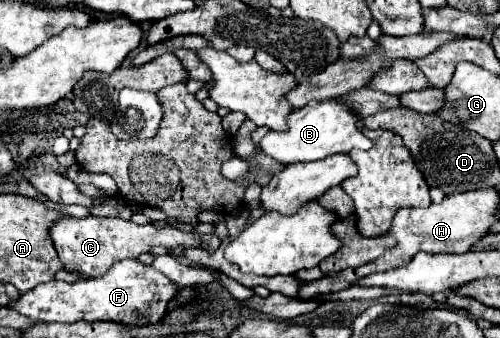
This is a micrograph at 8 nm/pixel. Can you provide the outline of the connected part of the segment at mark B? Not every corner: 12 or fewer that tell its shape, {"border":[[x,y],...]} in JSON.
{"border":[[337,98],[291,112],[261,150],[281,164],[371,148]]}

